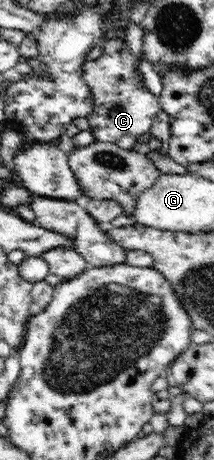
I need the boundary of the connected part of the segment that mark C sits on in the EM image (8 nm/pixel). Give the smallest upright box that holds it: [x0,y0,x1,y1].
[81,38,160,150]

